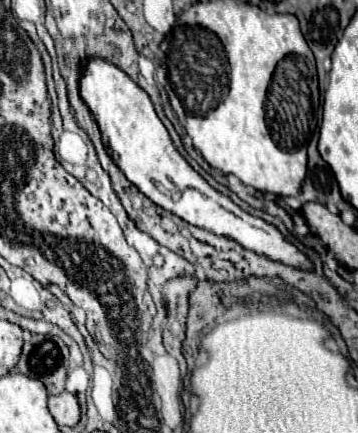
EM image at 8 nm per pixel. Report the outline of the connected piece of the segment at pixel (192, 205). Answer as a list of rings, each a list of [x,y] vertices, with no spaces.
[[[90,59],[82,69],[80,95],[98,121],[110,157],[118,163],[128,181],[132,181],[156,205],[178,215],[190,225],[230,237],[244,249],[250,249],[272,261],[280,261],[304,271],[314,269],[312,259],[292,245],[274,225],[240,209],[230,197],[210,187],[208,181],[188,165],[188,161],[176,151],[168,129],[158,119],[148,93],[140,89],[122,69],[102,59]]]

